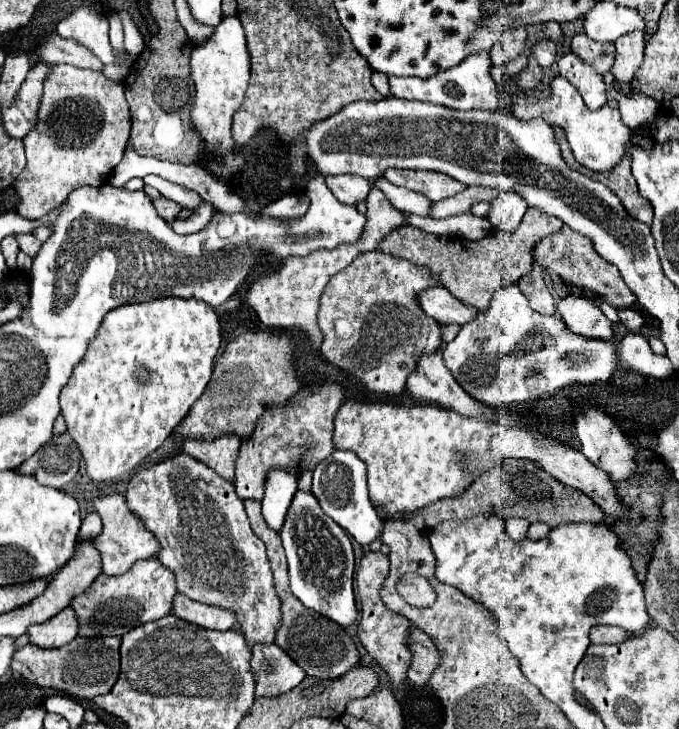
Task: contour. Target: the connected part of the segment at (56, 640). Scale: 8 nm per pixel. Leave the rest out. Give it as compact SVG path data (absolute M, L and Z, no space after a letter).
M67 607L61 613L57 613L55 617L51 617L45 623L39 625L31 625L27 629L29 635L29 643L43 647L43 649L55 649L55 647L63 647L67 643L71 643L77 637L77 617L75 613Z

